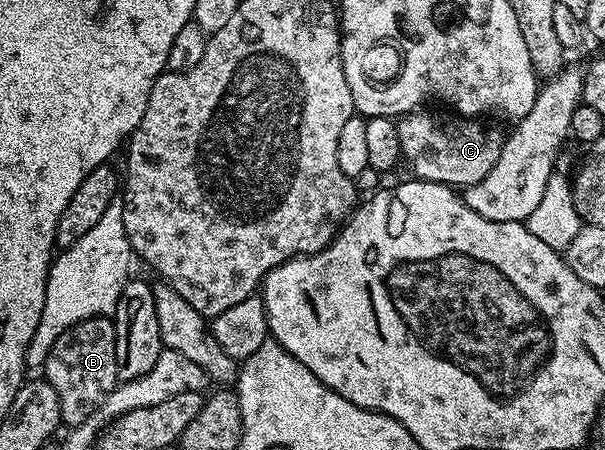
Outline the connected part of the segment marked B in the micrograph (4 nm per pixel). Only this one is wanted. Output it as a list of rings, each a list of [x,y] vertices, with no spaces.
[[[109,318],[89,319],[72,325],[60,337],[48,353],[44,364],[44,378],[56,389],[60,401],[62,423],[67,428],[79,427],[88,417],[92,417],[100,405],[118,386],[118,366],[116,365],[116,333]]]

